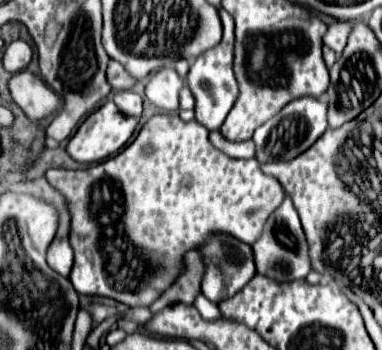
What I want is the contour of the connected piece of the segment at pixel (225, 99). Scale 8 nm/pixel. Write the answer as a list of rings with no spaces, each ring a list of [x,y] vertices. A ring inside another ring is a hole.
[[[223,23],[221,43],[217,47],[209,49],[207,53],[199,55],[187,75],[189,89],[195,95],[195,119],[209,131],[215,131],[223,125],[227,113],[231,111],[231,107],[237,99],[237,81],[233,77],[233,41],[235,41],[233,23]]]

